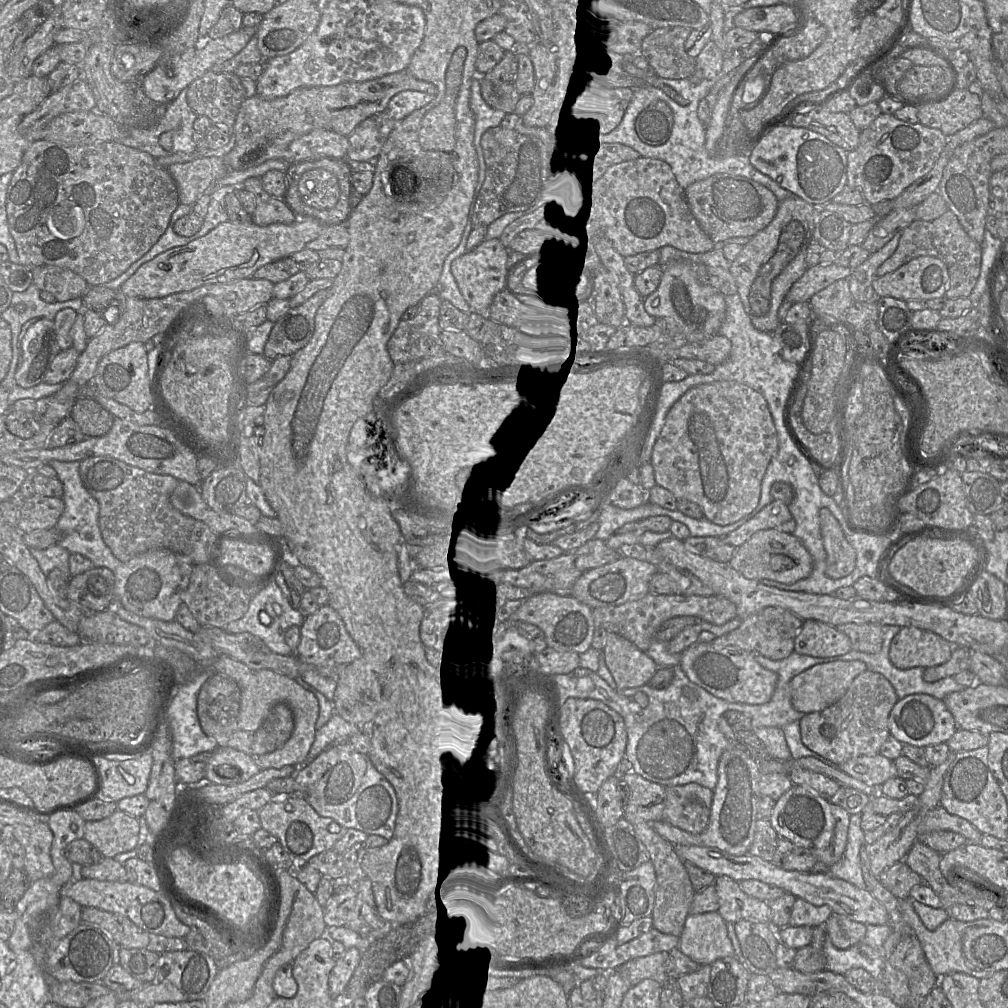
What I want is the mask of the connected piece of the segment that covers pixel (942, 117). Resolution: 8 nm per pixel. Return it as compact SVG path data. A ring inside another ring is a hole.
M956 89L941 102L918 108L919 123L940 130L946 137L968 127L983 117L981 99L967 89Z

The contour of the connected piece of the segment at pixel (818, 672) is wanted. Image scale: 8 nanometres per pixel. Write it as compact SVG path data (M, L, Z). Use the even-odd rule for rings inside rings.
M835 661L814 665L793 677L790 681L793 707L804 714L821 711L838 701L852 681L867 670L863 661Z

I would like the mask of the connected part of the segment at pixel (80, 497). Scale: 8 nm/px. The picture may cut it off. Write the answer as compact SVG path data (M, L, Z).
M53 460L48 465L56 471L57 478L63 485L64 494L62 500L65 508L55 526L59 532L59 543L44 550L29 548L41 571L47 576L53 569L59 569L63 573L70 575L69 556L72 553L85 556L92 561L94 567L108 568L111 571L116 570L121 562L104 543L99 528L99 503L88 492L81 480L79 474L80 461L64 462Z

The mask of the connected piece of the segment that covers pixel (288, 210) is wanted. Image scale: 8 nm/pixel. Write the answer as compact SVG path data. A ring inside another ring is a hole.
M250 177L243 183L244 189L256 196L256 210L252 214L252 221L258 226L273 223L292 224L298 220L286 197L276 198L269 195L262 187L261 178Z

